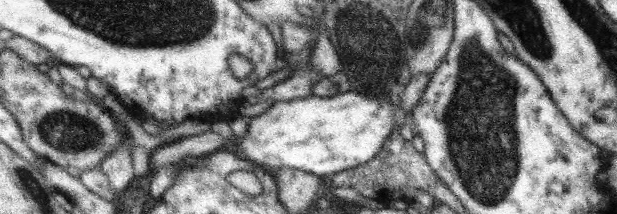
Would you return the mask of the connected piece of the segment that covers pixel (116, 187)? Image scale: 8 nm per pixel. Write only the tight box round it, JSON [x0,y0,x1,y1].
[99,134,135,194]

